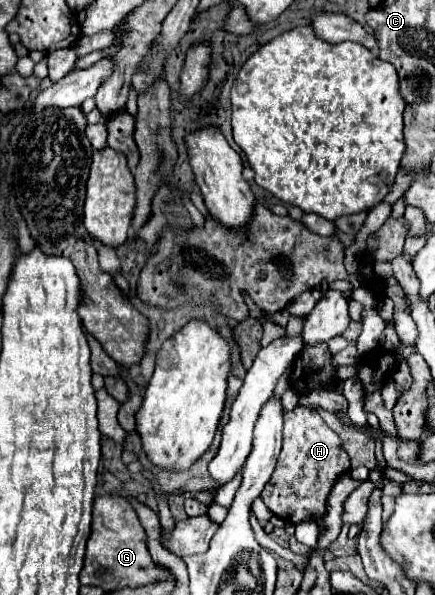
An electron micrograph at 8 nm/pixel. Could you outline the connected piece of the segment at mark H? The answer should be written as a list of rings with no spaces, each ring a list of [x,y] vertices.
[[[295,406],[283,418],[283,448],[277,458],[275,472],[265,484],[261,498],[267,508],[289,524],[307,520],[323,520],[327,512],[327,498],[335,482],[349,472],[349,456],[339,434],[335,434],[315,408]]]

